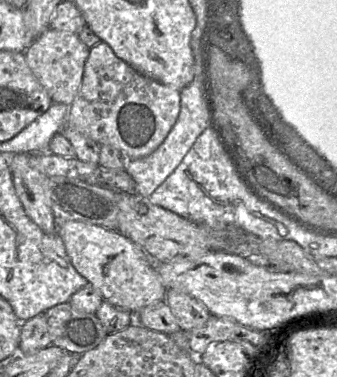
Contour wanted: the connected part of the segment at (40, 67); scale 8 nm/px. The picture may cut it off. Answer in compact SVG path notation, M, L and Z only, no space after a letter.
M49 27L24 53L29 68L52 102L70 106L79 92L89 51L90 48L79 39L77 34Z

